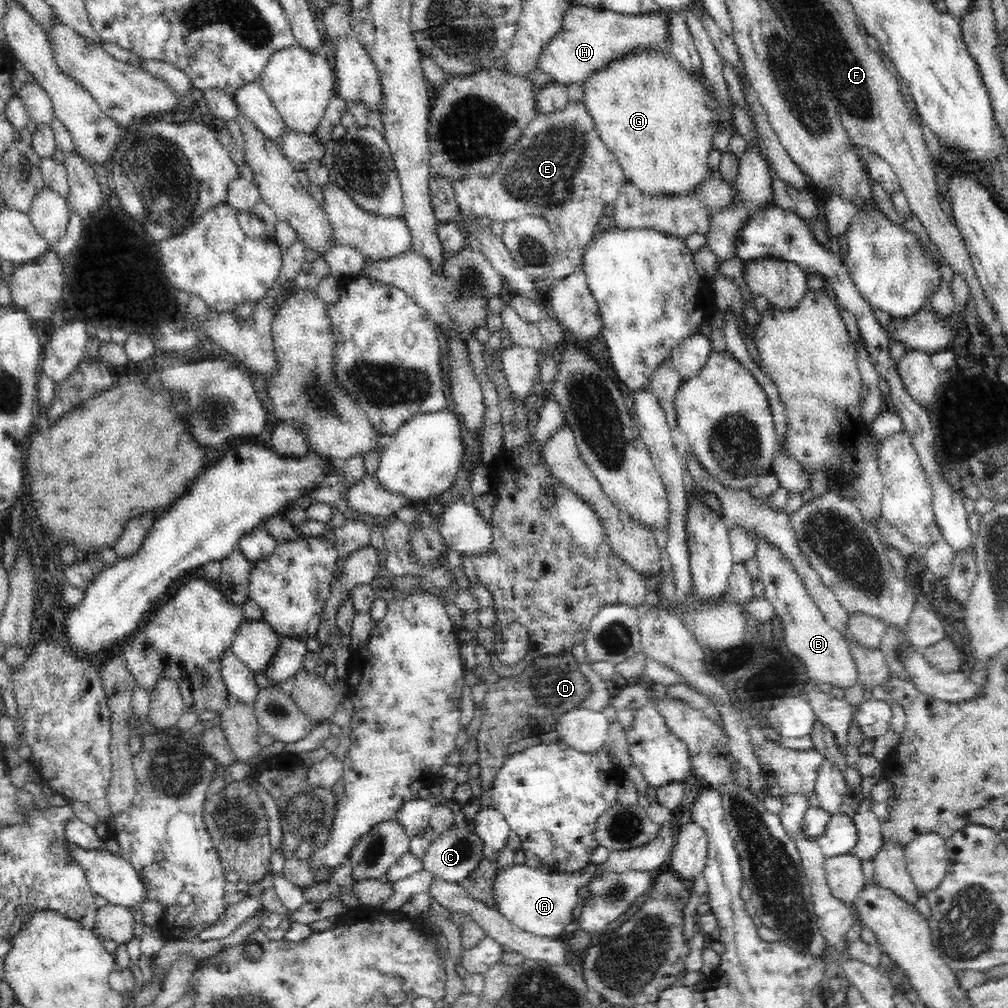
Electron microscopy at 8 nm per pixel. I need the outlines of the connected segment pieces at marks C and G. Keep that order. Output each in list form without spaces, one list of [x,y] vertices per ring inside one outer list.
[[[454,826],[437,836],[421,860],[424,869],[430,872],[435,880],[441,879],[460,885],[460,882],[464,878],[470,878],[474,874],[474,870],[478,870],[480,862],[488,857],[487,847],[475,831],[466,831]]]
[[[654,49],[634,51],[597,70],[582,84],[583,101],[596,124],[596,131],[616,155],[628,182],[640,189],[642,195],[688,196],[708,176],[707,158],[713,149],[712,138],[722,125],[716,101],[708,86],[668,54]]]

